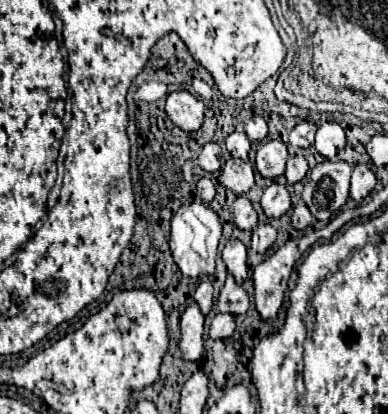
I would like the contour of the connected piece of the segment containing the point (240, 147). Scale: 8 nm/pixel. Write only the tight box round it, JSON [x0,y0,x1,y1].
[226,131,250,159]

